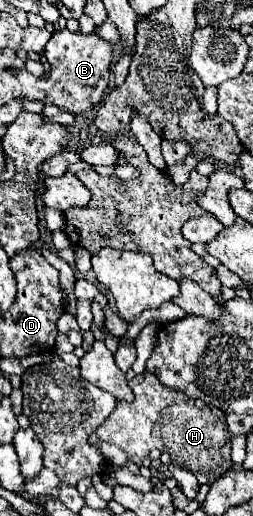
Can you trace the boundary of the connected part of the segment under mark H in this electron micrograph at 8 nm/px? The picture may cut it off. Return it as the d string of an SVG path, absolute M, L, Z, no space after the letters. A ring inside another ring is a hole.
M150 372L134 376L128 386L134 392L134 402L116 404L116 410L96 430L96 436L102 442L116 444L138 466L142 466L142 458L148 456L154 448L168 452L172 464L196 474L198 486L212 484L232 468L230 434L224 424L224 414L218 408L162 386L158 376Z

